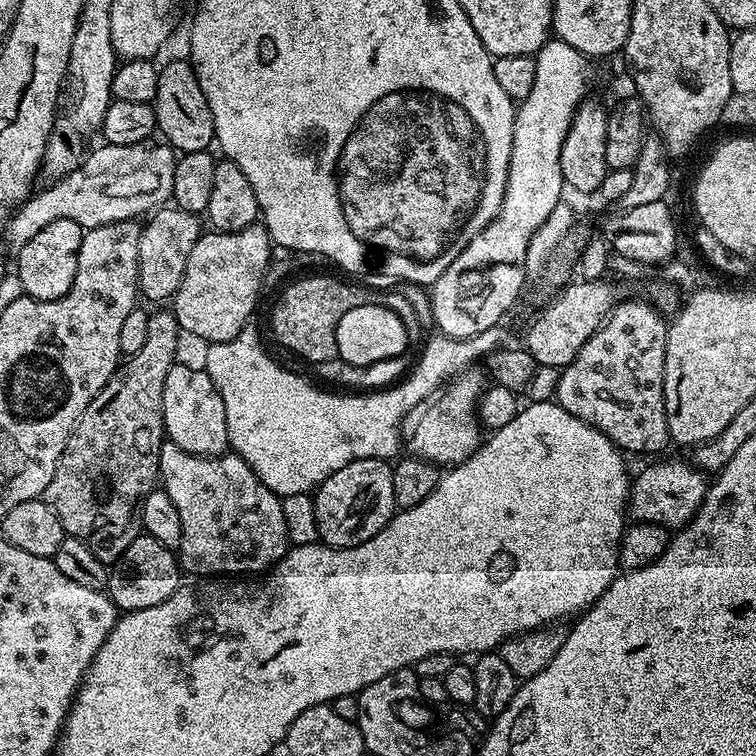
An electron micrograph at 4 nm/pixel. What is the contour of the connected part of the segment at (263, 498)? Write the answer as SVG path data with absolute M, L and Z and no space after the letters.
M165 442L160 446L158 480L162 490L170 494L182 522L178 559L185 573L193 572L196 578L263 574L288 553L282 499L262 483L241 456L199 456Z

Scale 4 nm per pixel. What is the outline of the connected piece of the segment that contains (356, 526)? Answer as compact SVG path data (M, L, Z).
M373 458L371 460L355 460L342 466L342 470L338 470L338 474L330 474L330 478L326 478L326 482L322 482L314 493L319 539L329 548L353 548L374 538L374 534L378 534L378 530L385 528L397 511L394 502L392 470L393 465L389 461Z

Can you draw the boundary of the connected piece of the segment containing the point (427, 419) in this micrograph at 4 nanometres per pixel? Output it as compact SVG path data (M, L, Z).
M465 370L451 377L443 391L435 398L429 399L415 413L411 421L412 429L409 432L407 429L406 432L406 448L411 455L419 456L421 460L429 460L437 466L455 466L476 453L482 443L478 409L480 396L486 387L485 373L476 371Z

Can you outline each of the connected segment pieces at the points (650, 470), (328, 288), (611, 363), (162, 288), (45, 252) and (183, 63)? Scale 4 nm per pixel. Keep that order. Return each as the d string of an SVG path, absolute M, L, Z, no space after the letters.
M660 460L657 464L648 464L640 473L631 477L628 486L628 507L627 515L633 521L646 524L661 524L669 530L679 530L688 524L696 511L702 506L702 502L708 493L710 480L707 475L692 462L684 460Z
M304 276L293 284L283 285L284 293L276 300L272 308L272 332L284 348L289 348L296 356L309 360L309 365L330 362L338 357L338 322L342 314L349 310L358 310L358 306L373 304L383 308L392 308L400 313L402 322L408 327L409 341L416 342L420 336L420 316L412 309L412 304L400 292L387 292L384 288L367 288L364 284L351 284L348 280L339 280L336 276Z
M621 299L608 314L608 319L585 342L582 350L566 367L560 369L555 403L582 422L592 424L609 436L616 447L625 453L660 452L670 444L664 401L664 367L666 366L666 338L668 324L659 316L657 305L644 300Z
M164 206L145 221L139 236L139 293L143 297L158 302L175 295L185 274L186 259L202 234L199 220L195 213Z
M69 220L50 222L50 226L38 230L38 234L34 234L34 238L30 238L30 242L26 242L18 249L15 253L14 273L21 279L23 295L35 300L57 300L68 293L70 286L74 286L74 278L78 270L78 250L82 246L84 233L85 229L80 228L78 222L70 222Z
M187 59L161 63L159 69L158 94L154 101L159 135L164 135L161 137L180 154L209 151L216 138L214 114L210 114L210 106L206 106L206 94L202 94L202 86L198 86L196 71Z

